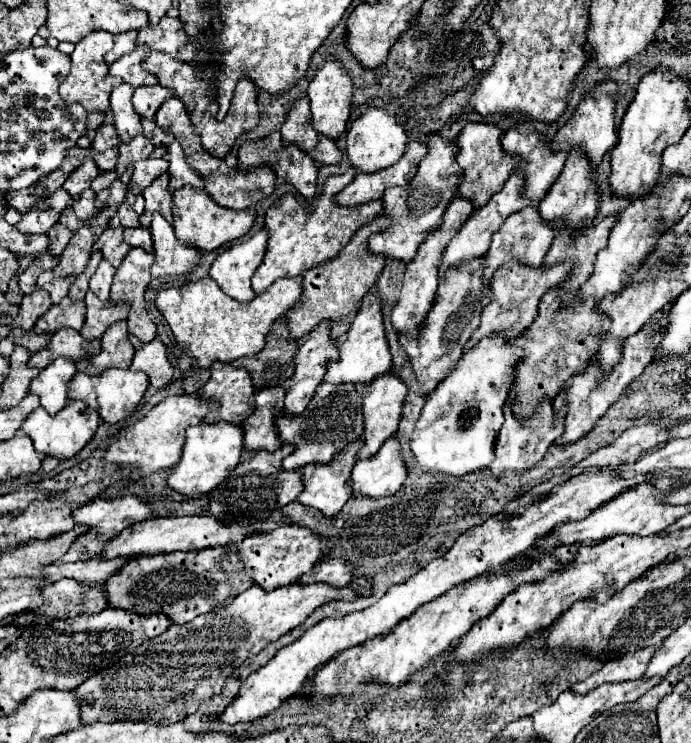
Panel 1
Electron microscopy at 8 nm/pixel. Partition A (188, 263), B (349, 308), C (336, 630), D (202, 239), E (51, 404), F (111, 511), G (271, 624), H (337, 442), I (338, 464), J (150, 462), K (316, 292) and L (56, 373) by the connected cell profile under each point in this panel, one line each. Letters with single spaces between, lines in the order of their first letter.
A
B K
C
D
E L
F
G
H
I
J

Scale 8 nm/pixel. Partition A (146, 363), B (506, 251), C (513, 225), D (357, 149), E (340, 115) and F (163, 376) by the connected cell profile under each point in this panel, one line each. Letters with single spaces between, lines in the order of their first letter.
A F
B C
D
E

